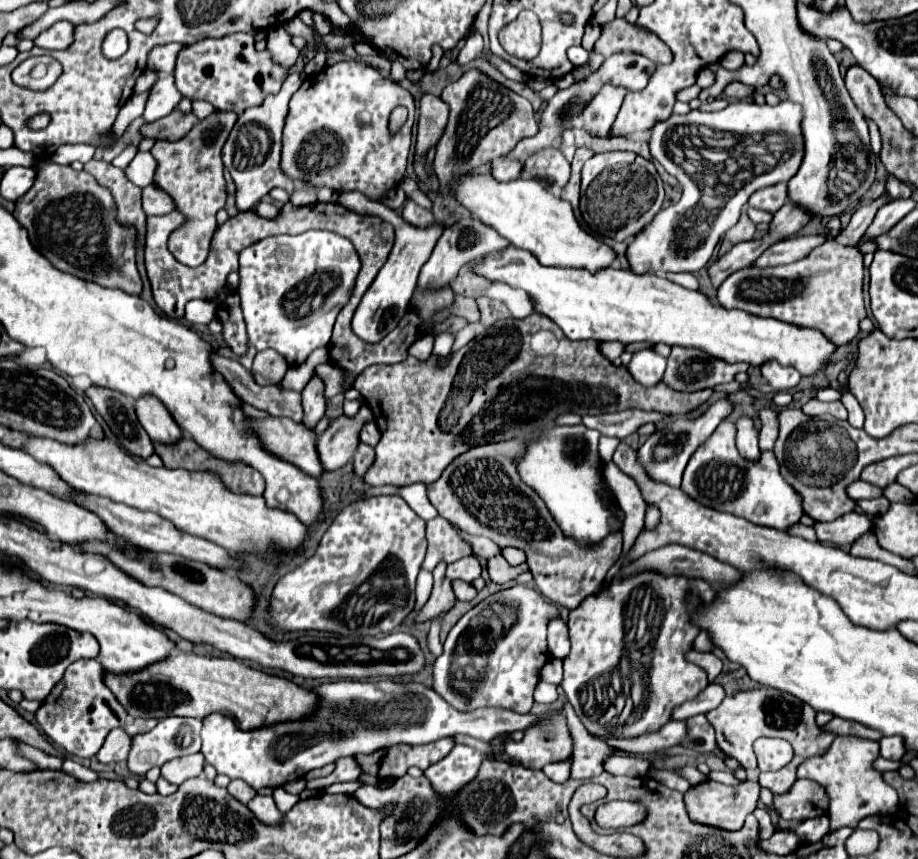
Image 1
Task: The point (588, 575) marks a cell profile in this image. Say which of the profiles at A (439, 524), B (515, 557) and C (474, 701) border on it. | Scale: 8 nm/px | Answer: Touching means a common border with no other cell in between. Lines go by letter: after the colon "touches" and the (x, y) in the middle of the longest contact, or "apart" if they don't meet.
A: touches (445, 519)
B: touches (518, 548)
C: touches (544, 597)

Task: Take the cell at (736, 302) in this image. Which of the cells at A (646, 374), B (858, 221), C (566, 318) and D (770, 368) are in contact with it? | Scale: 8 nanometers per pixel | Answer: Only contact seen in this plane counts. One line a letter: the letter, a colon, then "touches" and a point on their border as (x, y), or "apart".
A: apart
B: touches (843, 244)
C: touches (778, 320)
D: apart

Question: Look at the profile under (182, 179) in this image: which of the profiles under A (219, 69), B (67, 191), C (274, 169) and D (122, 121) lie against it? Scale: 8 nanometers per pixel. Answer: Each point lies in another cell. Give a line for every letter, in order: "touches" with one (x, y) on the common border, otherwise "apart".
A: touches (228, 110)
B: apart
C: touches (224, 143)
D: apart

